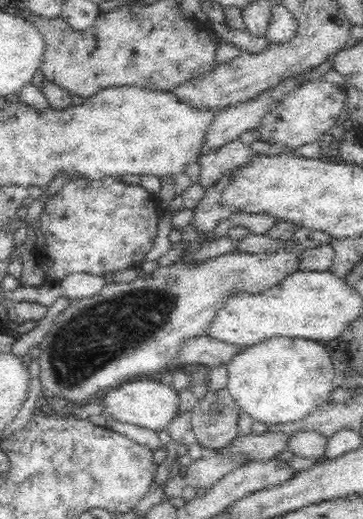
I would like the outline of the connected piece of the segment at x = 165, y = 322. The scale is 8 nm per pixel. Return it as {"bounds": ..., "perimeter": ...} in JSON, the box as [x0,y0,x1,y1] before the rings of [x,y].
{"bounds":[38,247,301,407],"perimeter":[[[284,247],[269,253],[220,254],[212,260],[206,260],[204,264],[177,261],[170,266],[148,268],[143,275],[128,283],[107,284],[90,298],[71,301],[55,318],[51,329],[38,345],[39,378],[42,388],[40,405],[45,407],[43,400],[57,397],[63,403],[75,403],[79,406],[88,402],[92,396],[96,397],[98,392],[104,393],[128,380],[173,367],[172,362],[180,343],[195,336],[205,335],[204,331],[210,328],[216,311],[232,291],[262,292],[296,272],[300,268],[300,258],[301,252],[296,247]]]}

